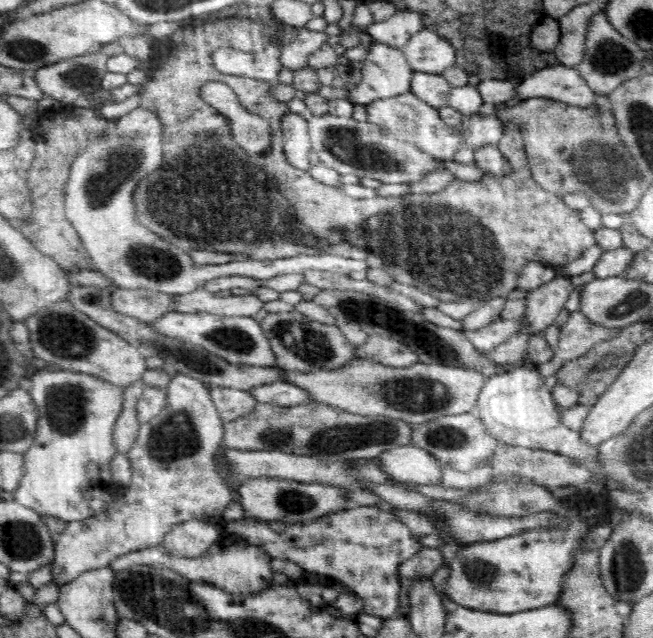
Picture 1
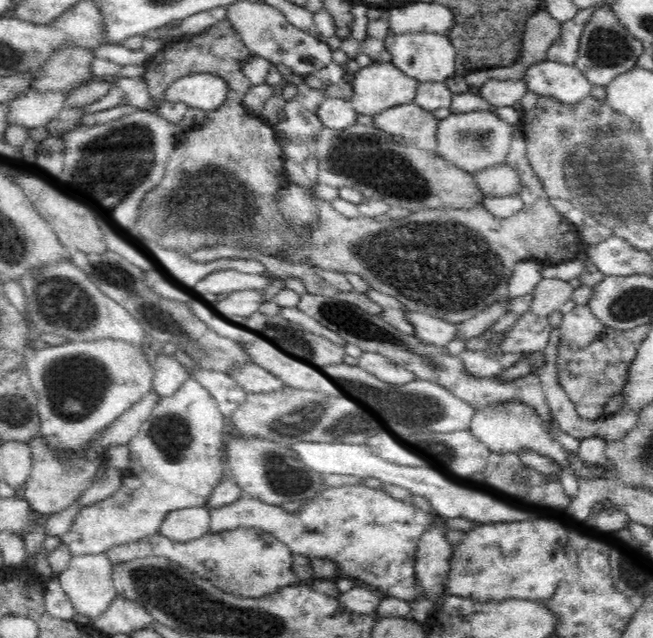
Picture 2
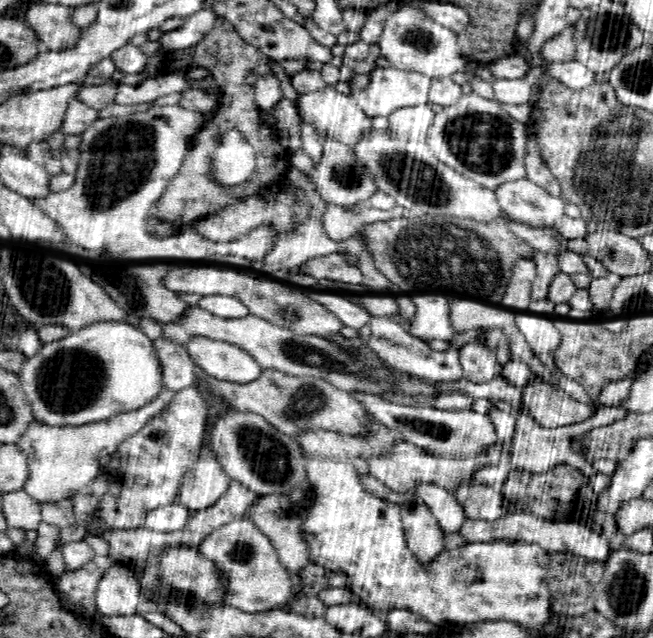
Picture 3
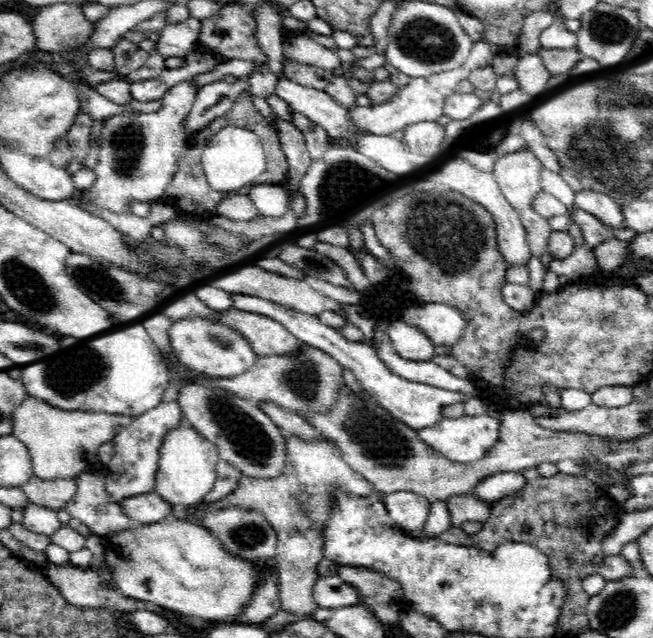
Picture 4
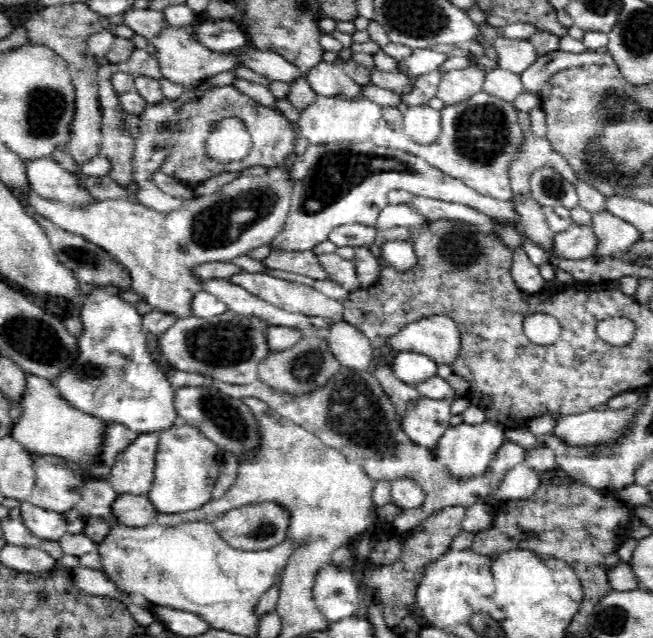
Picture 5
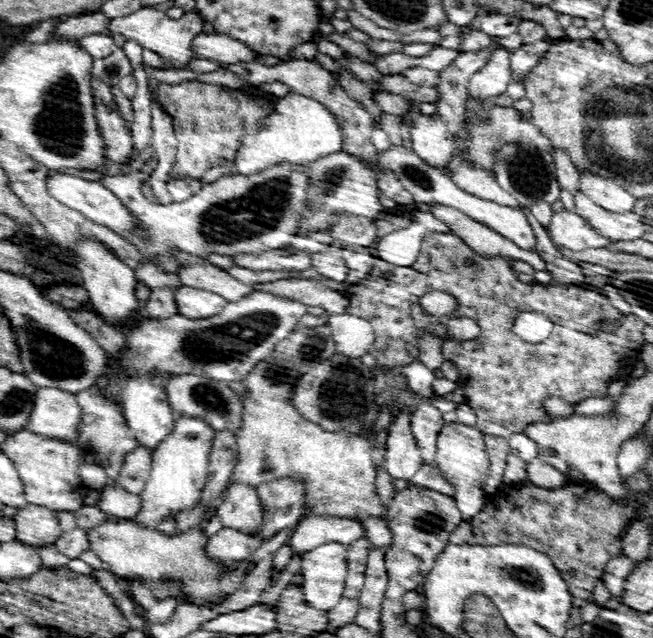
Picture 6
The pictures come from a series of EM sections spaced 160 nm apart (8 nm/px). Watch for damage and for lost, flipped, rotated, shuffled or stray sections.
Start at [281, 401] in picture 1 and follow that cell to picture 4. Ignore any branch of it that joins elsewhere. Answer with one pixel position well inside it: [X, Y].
[206, 346]

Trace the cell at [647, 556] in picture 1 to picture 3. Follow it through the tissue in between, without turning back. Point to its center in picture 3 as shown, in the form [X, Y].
[636, 589]

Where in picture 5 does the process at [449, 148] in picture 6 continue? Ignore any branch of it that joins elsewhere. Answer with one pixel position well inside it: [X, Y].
[423, 124]

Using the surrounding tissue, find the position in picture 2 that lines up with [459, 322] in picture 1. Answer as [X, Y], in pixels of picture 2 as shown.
[451, 335]

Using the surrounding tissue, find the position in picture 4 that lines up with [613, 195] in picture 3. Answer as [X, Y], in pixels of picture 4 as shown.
[607, 168]

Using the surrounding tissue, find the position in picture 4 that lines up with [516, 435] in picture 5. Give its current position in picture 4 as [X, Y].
[513, 429]

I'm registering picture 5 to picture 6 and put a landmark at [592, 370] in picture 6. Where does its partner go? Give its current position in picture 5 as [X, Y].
[607, 375]

